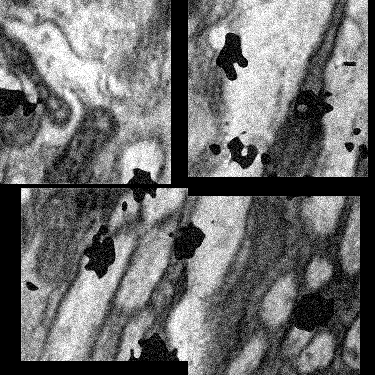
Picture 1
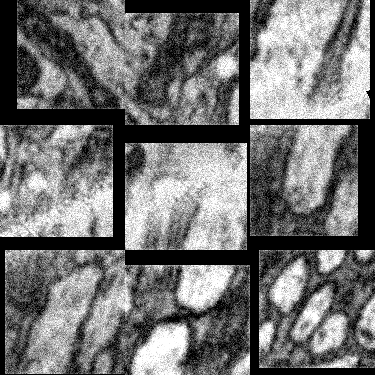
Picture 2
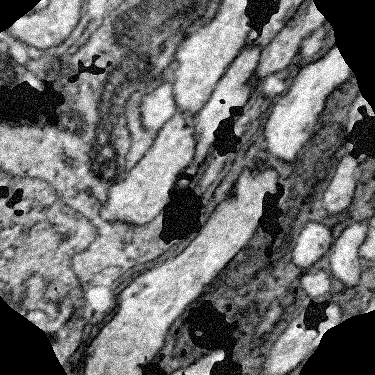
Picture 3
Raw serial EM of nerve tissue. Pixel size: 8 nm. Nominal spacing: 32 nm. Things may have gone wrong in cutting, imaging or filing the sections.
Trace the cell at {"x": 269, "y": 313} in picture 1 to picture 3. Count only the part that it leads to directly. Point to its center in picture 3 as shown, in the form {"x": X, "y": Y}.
{"x": 313, "y": 240}

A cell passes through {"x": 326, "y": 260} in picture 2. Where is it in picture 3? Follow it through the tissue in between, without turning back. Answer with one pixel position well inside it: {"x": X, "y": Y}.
{"x": 315, "y": 283}

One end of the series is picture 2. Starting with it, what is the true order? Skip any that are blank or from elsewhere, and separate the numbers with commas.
2, 1, 3

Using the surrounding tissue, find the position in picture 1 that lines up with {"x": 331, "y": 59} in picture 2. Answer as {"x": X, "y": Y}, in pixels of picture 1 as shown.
{"x": 314, "y": 68}

